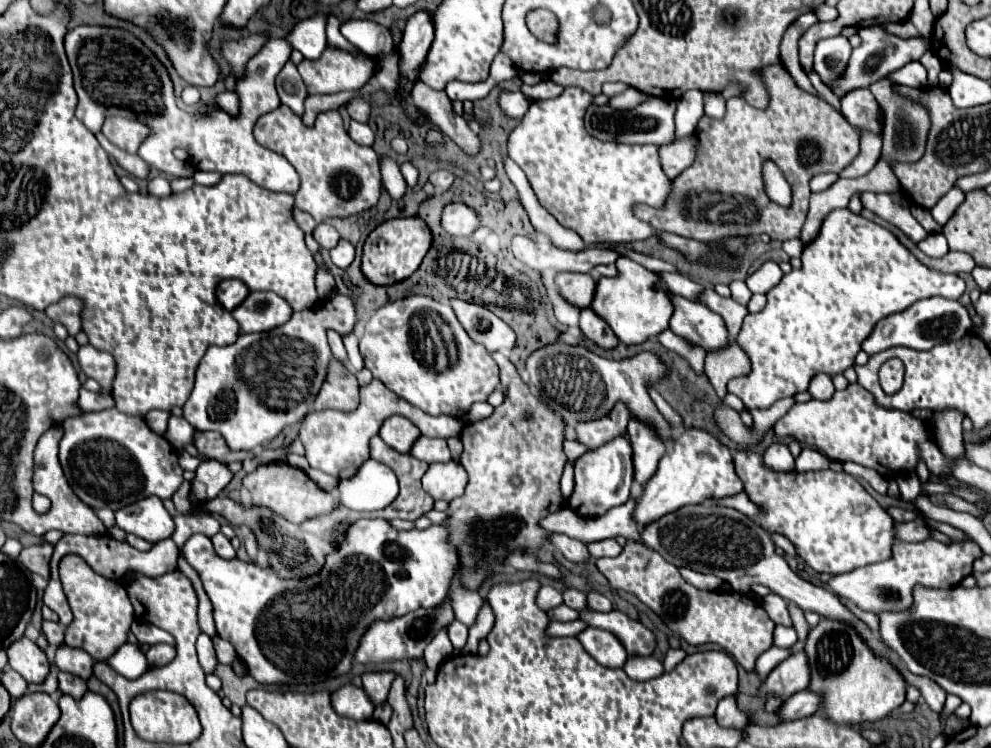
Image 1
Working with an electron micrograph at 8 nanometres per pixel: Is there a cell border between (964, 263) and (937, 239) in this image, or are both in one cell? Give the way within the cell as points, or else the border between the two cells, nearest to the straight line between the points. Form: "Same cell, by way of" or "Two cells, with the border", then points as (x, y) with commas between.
Two cells, with the border (918, 244), (919, 248), (925, 254), (935, 259), (941, 259), (948, 253), (950, 249)

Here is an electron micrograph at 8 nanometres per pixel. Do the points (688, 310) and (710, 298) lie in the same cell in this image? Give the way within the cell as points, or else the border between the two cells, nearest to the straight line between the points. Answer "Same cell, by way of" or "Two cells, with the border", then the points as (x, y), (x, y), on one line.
Two cells, with the border (700, 301), (702, 305), (707, 306), (713, 312), (717, 312), (717, 314), (720, 314), (725, 319), (726, 329), (729, 331), (732, 341)

